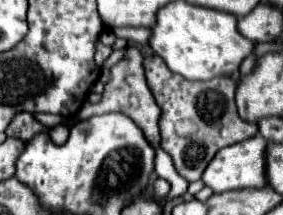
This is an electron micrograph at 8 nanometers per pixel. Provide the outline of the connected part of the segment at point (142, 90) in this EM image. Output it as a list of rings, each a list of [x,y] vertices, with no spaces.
[[[128,46],[126,48],[126,58],[122,62],[118,62],[114,68],[112,68],[112,74],[110,74],[110,82],[106,84],[104,88],[104,94],[102,94],[102,100],[98,104],[84,104],[84,108],[78,112],[78,116],[84,120],[84,118],[90,118],[94,114],[106,114],[106,112],[122,112],[126,116],[130,116],[136,126],[144,132],[148,144],[158,150],[160,148],[160,130],[158,130],[158,120],[160,120],[160,108],[146,84],[146,76],[144,76],[144,66],[142,66],[142,54]]]

